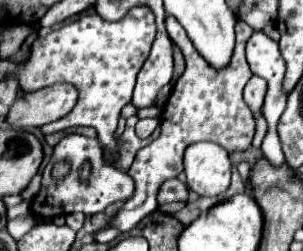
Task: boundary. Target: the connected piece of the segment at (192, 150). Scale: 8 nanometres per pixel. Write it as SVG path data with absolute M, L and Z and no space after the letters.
M198 142L186 148L184 172L188 188L198 196L220 196L230 186L228 152L214 142Z

